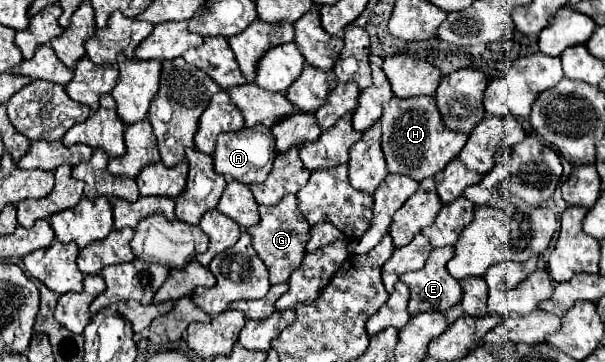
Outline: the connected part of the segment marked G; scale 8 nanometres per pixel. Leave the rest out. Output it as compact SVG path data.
M285 195L277 205L273 207L259 207L261 221L255 227L249 227L247 233L253 239L253 249L263 259L263 263L269 269L269 281L271 285L287 283L289 275L299 267L305 255L305 245L309 241L309 223L303 219L301 211L297 209L295 195Z

